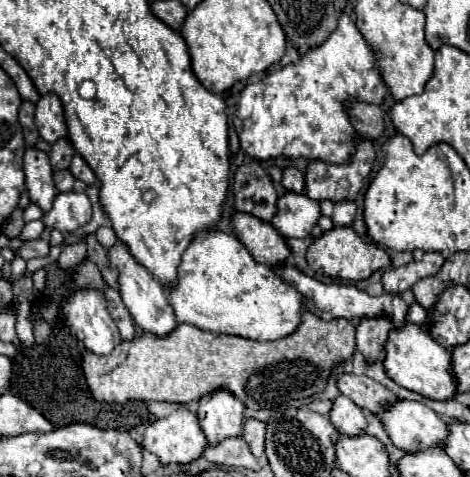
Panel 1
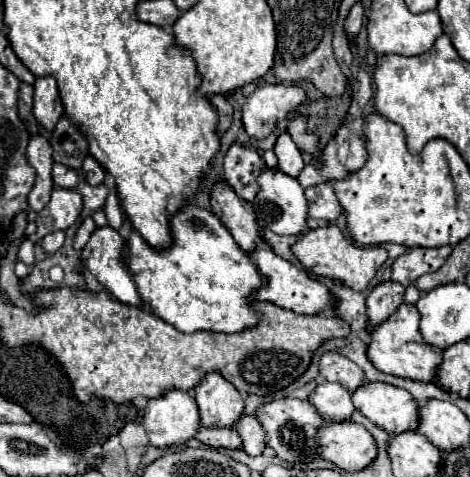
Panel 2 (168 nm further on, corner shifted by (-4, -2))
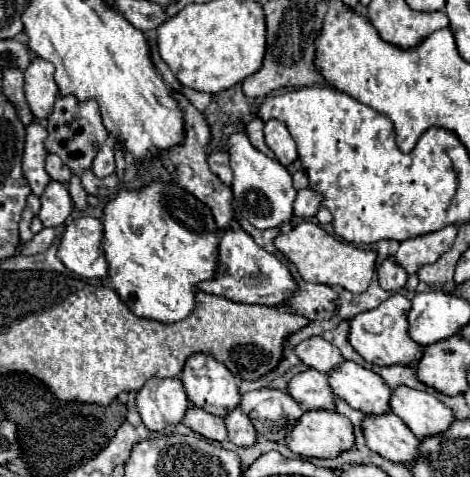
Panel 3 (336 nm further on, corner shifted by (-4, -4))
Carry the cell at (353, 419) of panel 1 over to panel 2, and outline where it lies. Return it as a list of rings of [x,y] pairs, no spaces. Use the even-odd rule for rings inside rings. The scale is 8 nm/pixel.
[[[321,383],[309,397],[309,401],[315,405],[325,423],[349,421],[351,415],[357,411],[353,407],[351,393],[339,383]]]

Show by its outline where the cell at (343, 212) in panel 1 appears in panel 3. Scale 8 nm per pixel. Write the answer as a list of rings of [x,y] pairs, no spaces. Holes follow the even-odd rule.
[[[307,187],[297,193],[297,199],[293,203],[293,213],[301,219],[311,219],[317,213],[319,205],[321,205],[321,195]]]

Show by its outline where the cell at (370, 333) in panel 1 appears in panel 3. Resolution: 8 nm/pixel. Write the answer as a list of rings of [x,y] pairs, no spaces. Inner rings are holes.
[[[391,257],[383,259],[379,269],[379,285],[387,291],[395,291],[395,289],[401,289],[405,283],[407,283],[407,273],[405,269],[401,269],[401,265],[397,265]]]

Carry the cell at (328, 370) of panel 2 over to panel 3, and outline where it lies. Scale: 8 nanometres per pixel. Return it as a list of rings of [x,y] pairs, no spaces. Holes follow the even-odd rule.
[[[317,335],[309,337],[307,341],[301,341],[295,347],[295,353],[307,367],[313,367],[321,373],[329,373],[335,365],[343,363],[339,349],[333,343],[325,341],[323,337],[317,337]]]

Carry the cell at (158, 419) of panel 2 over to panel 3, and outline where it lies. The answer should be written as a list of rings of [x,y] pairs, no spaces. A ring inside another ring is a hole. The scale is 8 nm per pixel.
[[[151,377],[139,391],[135,397],[137,403],[137,411],[145,423],[145,427],[149,431],[163,431],[167,425],[175,425],[183,419],[187,407],[189,407],[189,399],[185,395],[183,383],[179,377],[167,377],[167,379],[159,379],[159,377]]]

